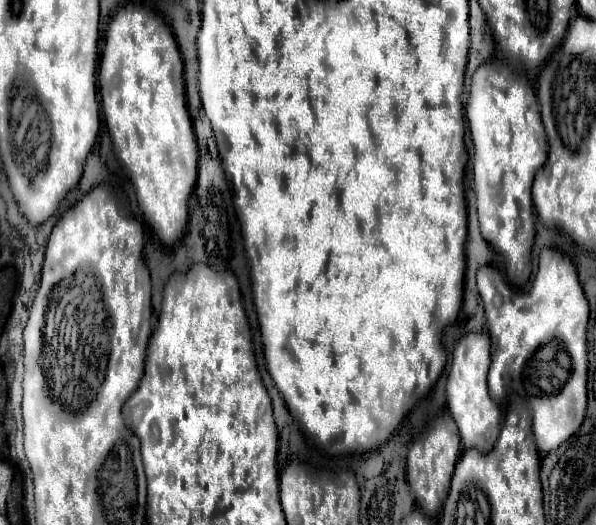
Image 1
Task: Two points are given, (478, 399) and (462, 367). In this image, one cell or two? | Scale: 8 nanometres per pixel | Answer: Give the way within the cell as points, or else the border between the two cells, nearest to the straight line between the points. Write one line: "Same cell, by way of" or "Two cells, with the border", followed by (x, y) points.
Same cell, by way of (470, 383)

